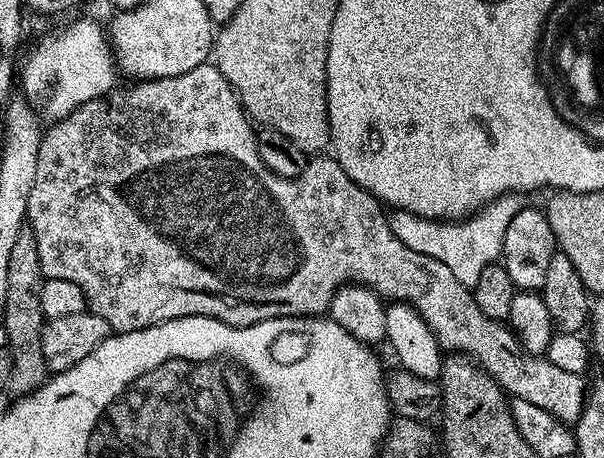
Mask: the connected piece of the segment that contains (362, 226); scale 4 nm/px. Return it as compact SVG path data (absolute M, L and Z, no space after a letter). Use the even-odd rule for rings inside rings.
M216 63L200 64L195 66L195 70L187 70L187 74L130 84L133 85L130 86L129 92L114 90L109 95L102 96L100 100L92 100L79 106L64 120L50 123L44 129L35 170L35 186L31 186L27 213L28 227L35 234L35 246L39 246L42 277L45 280L67 278L67 282L75 282L75 286L83 290L88 311L99 314L99 318L103 318L103 322L107 322L107 326L114 333L132 334L135 330L156 328L168 320L188 316L210 316L236 328L284 316L319 316L328 313L332 298L341 286L352 282L370 288L385 302L409 304L423 318L423 322L431 326L431 334L435 334L439 346L446 353L469 357L510 397L523 398L523 402L531 402L547 410L547 414L551 414L556 420L570 426L576 425L585 405L586 377L582 374L571 374L568 370L559 370L559 366L555 366L545 356L527 354L515 338L512 328L500 320L487 318L487 314L479 310L470 288L463 286L463 282L459 282L459 278L451 274L449 267L443 266L443 262L435 262L435 258L427 258L427 254L419 254L403 246L403 242L399 242L399 238L395 238L391 230L389 217L381 201L375 199L372 192L363 190L355 181L347 178L343 166L339 166L339 162L333 159L332 155L317 154L321 156L315 157L314 160L312 157L306 163L303 174L295 178L282 178L267 170L263 158L259 158L254 125L241 107L237 93L217 69Z

